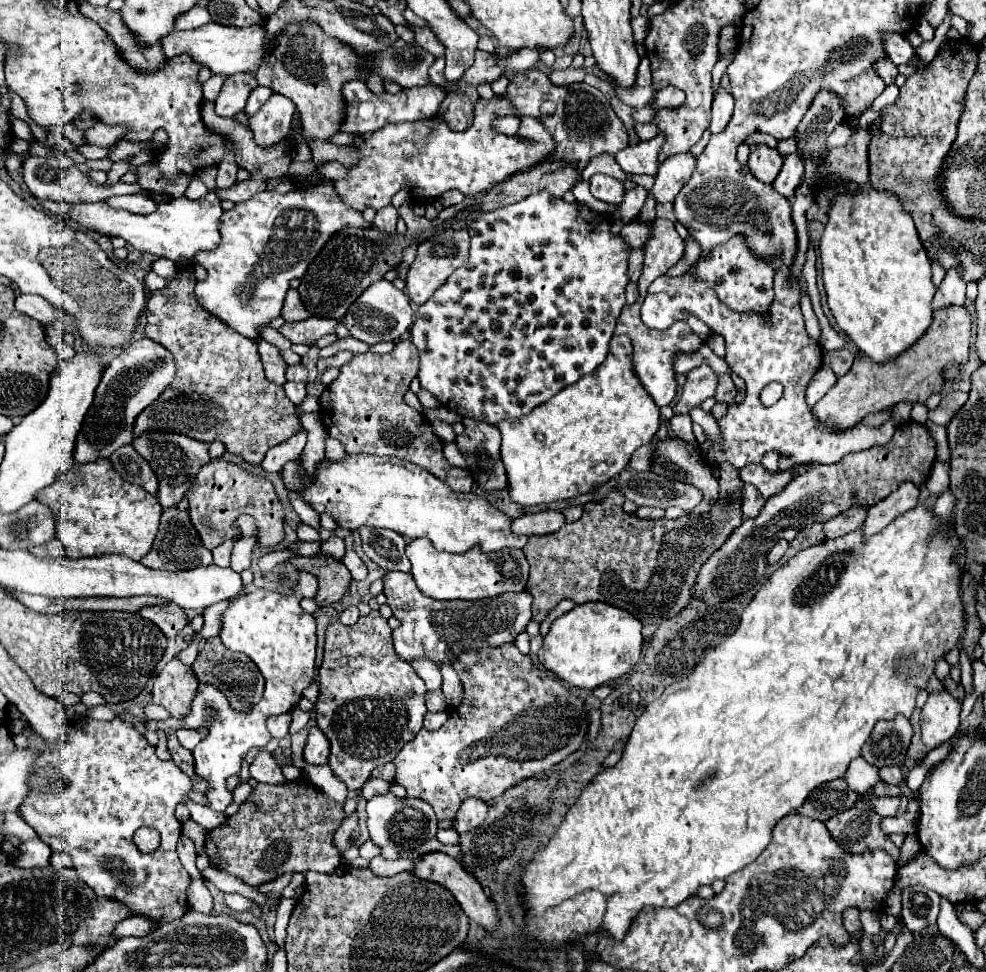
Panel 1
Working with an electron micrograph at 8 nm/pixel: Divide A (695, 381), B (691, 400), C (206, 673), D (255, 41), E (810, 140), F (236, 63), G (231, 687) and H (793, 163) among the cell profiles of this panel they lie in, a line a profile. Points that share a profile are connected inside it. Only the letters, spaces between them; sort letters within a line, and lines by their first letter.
A B
C G
D F
E
H

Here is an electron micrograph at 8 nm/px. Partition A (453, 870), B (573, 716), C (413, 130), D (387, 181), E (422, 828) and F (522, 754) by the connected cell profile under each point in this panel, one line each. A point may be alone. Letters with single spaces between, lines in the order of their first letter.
A
B F
C D
E

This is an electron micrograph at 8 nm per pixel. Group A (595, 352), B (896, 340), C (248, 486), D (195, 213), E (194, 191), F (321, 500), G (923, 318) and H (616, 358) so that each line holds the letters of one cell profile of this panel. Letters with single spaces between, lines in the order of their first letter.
A
B G
C
D
E
F
H

